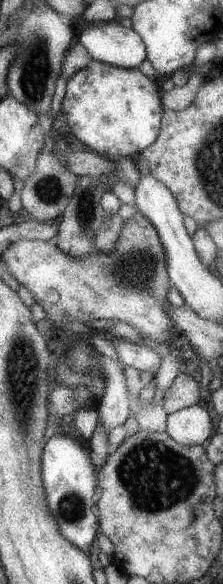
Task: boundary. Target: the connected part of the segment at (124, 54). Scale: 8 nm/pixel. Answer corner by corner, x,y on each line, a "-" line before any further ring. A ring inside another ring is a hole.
119,19
112,22
94,23
88,26
76,39
86,50
89,56
109,65
125,69
138,69
140,64
147,59
147,48
142,37
132,28
120,24

